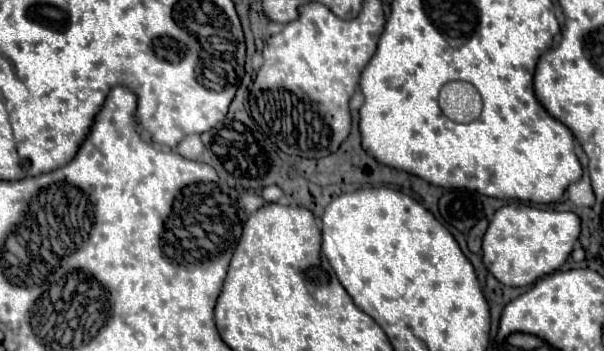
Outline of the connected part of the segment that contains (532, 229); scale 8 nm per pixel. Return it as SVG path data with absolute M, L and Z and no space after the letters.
M509 203L495 211L487 227L483 237L483 265L503 285L531 285L539 277L557 271L565 263L579 233L581 221L571 211L549 211L525 203Z

